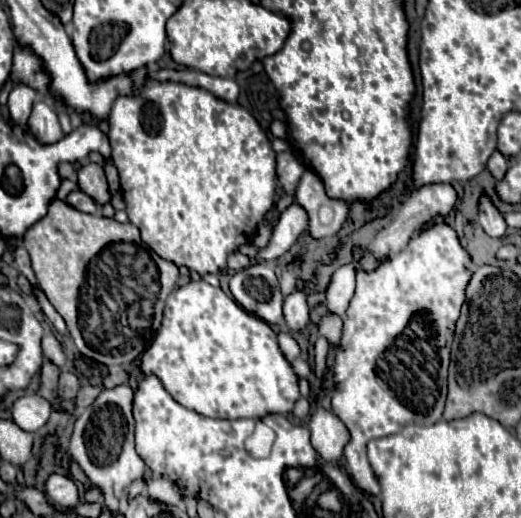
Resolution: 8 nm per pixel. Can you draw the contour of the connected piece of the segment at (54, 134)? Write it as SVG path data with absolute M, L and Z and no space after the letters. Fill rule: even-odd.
M35 101L33 105L33 111L31 111L31 117L27 121L27 127L29 127L29 133L43 145L51 145L51 143L57 143L65 133L61 131L61 125L59 125L59 117L57 113L53 111L53 107L45 101Z

